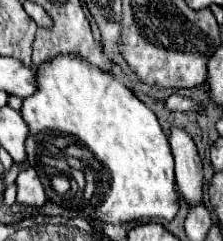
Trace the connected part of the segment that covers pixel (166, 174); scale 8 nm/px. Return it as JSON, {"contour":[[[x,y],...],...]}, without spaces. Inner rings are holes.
{"contour":[[[59,55],[43,61],[35,69],[35,79],[37,91],[23,99],[21,115],[29,127],[25,141],[27,163],[37,171],[47,199],[63,209],[77,211],[81,217],[105,223],[123,223],[141,217],[163,217],[171,221],[179,209],[173,181],[173,155],[155,113],[117,77],[79,55]]]}

